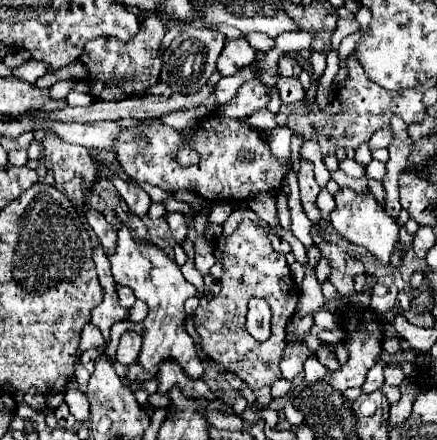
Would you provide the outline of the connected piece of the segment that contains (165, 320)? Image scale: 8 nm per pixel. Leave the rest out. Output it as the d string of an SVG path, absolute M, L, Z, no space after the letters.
M120 224L116 252L108 254L108 260L112 262L114 282L132 288L134 296L138 300L144 300L150 308L150 312L144 320L144 328L142 328L144 346L142 346L142 354L140 354L140 364L128 368L128 380L142 382L142 380L152 378L158 370L158 364L164 358L174 358L190 378L204 376L204 368L194 350L194 340L186 332L186 326L184 326L184 322L188 318L184 312L184 302L188 298L196 296L198 290L182 276L180 266L176 262L172 262L160 246L148 244L148 242L138 242L126 224Z

